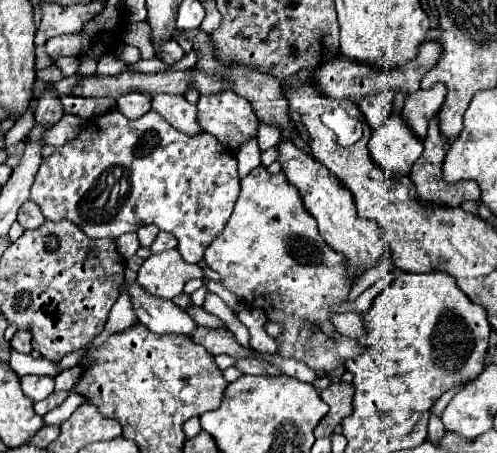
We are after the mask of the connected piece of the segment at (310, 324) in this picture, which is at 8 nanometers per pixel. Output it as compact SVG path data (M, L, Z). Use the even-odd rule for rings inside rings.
M259 166L241 180L241 194L237 198L235 210L227 220L223 232L207 248L205 262L221 276L221 282L227 290L239 296L245 304L265 310L271 322L283 326L281 336L275 338L275 342L279 344L279 356L295 358L299 362L305 362L313 370L325 370L329 374L335 368L345 366L349 358L365 352L365 346L349 336L339 334L331 322L331 306L347 302L347 296L351 294L355 284L347 276L345 256L323 242L317 230L317 222L303 208L297 188L285 180L283 172L271 176L263 166Z

